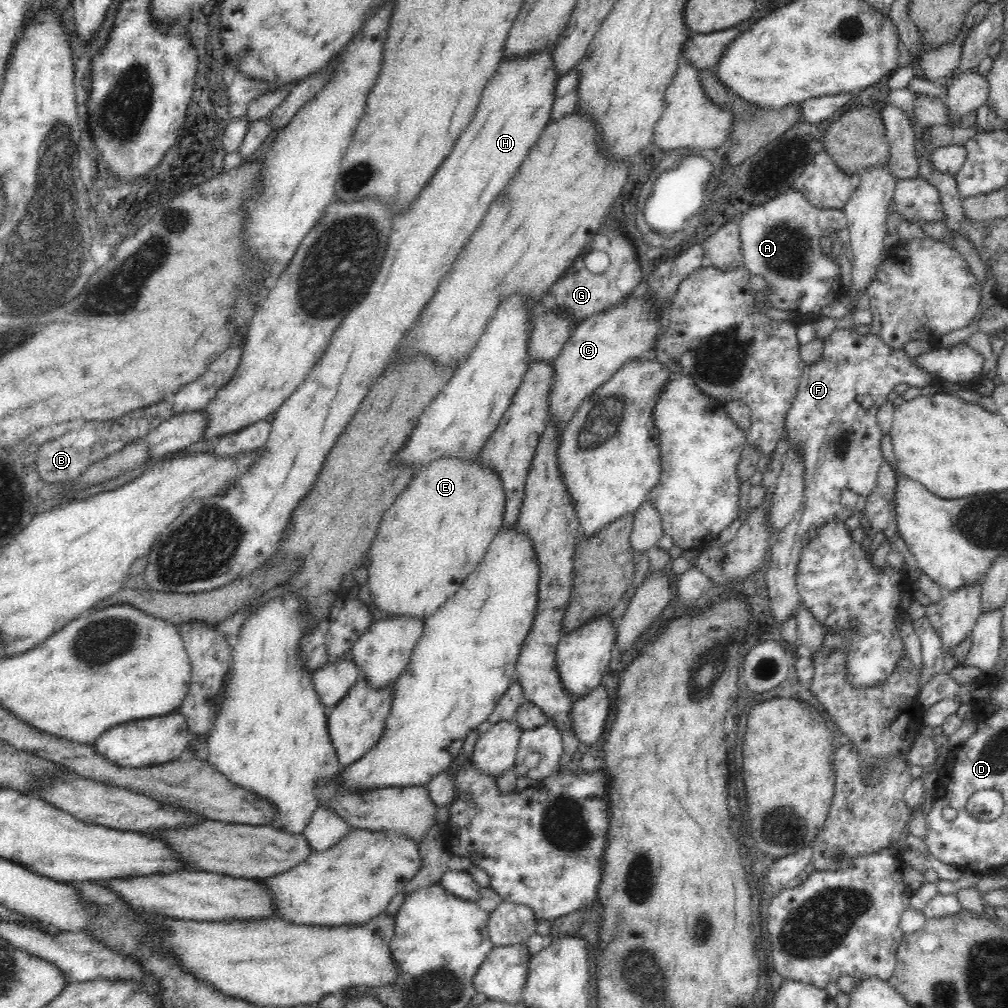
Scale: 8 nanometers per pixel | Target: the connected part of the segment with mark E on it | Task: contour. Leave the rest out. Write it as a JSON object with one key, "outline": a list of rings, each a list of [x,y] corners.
{"outline":[[[478,457],[473,460],[457,460],[456,458],[440,458],[436,462],[420,468],[416,475],[409,482],[408,487],[404,490],[392,506],[385,512],[380,522],[376,537],[372,546],[368,549],[369,560],[367,562],[367,582],[369,583],[370,596],[372,604],[380,611],[383,617],[414,617],[424,619],[434,614],[440,607],[452,598],[458,589],[463,585],[469,574],[480,564],[485,552],[488,550],[492,539],[496,537],[503,526],[503,514],[506,498],[500,478],[490,468],[485,468],[482,463],[478,462]]]}

